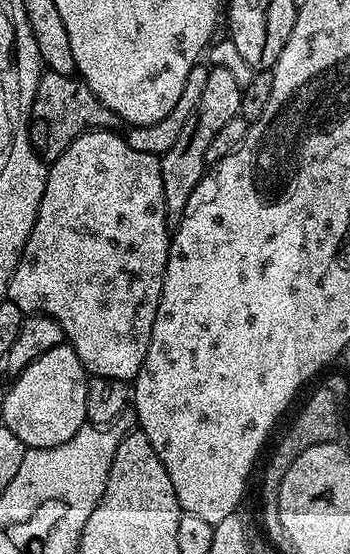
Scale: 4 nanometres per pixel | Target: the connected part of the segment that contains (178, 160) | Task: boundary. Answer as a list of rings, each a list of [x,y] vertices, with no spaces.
[[[226,66],[208,69],[208,80],[204,84],[204,92],[200,95],[200,104],[188,116],[184,128],[180,128],[180,136],[176,136],[176,144],[168,148],[168,152],[161,155],[162,183],[164,184],[164,212],[167,227],[177,226],[178,221],[186,214],[188,196],[200,184],[203,174],[208,169],[206,153],[208,144],[212,144],[212,136],[228,124],[228,120],[239,117],[238,109],[242,99],[243,83]]]

